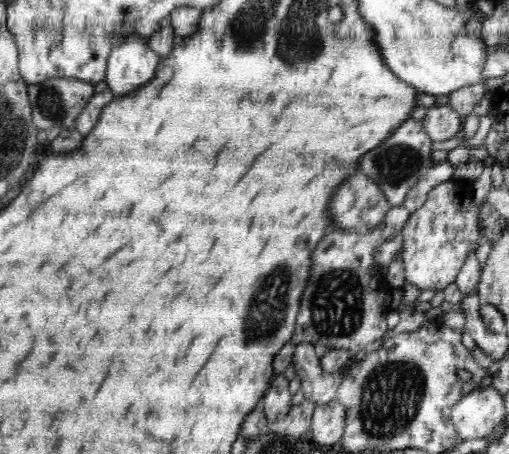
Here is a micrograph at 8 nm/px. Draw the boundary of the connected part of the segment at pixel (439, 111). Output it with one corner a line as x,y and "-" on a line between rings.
435,104
427,110
421,124
432,141
449,141
462,134
464,119
448,104

